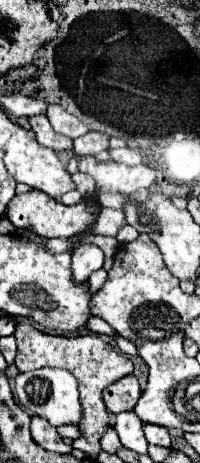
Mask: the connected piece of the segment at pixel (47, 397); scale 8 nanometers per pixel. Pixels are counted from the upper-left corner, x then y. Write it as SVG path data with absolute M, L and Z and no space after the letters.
M40 368L40 370L18 374L16 396L18 396L20 404L30 414L36 414L36 416L48 420L48 424L52 424L54 428L64 426L64 424L78 426L80 420L82 420L82 404L80 404L80 398L78 398L78 382L66 370Z

